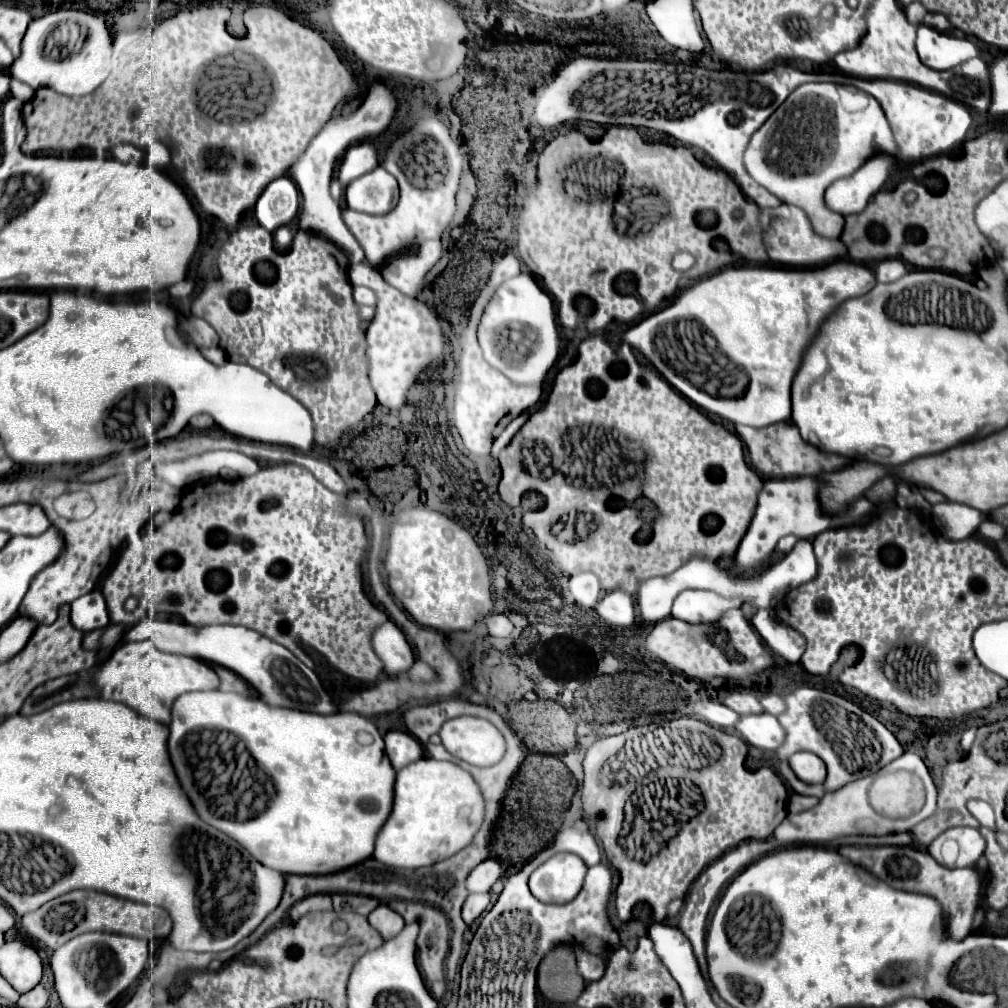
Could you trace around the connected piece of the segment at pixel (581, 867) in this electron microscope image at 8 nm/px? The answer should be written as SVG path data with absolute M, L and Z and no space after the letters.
M556 854L538 866L528 884L540 902L564 904L570 902L582 888L586 876L586 864L576 854Z

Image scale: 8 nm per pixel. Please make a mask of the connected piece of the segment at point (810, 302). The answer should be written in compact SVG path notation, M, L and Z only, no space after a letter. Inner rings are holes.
M882 260L874 266L866 266L866 264L856 264L856 262L834 262L828 264L824 268L814 268L814 270L782 270L782 268L770 268L770 266L730 266L720 270L718 274L712 274L708 278L702 278L698 282L694 282L692 286L688 286L686 290L682 290L682 294L676 298L676 302L656 314L652 314L650 318L642 320L640 324L632 326L622 340L628 342L630 346L638 348L652 364L654 368L670 382L670 386L674 386L684 398L688 398L690 402L694 402L698 408L710 412L710 414L718 414L722 420L728 420L732 424L746 424L752 428L764 428L776 422L786 422L790 420L790 384L792 378L800 366L804 348L810 344L810 340L814 338L814 334L818 332L820 324L824 322L824 318L830 316L830 312L834 312L834 308L838 308L844 300L854 298L854 296L862 296L866 292L870 292L876 284L884 284L884 282L896 282L900 276L904 276L906 264L902 260ZM678 318L692 318L698 320L704 330L716 338L718 348L736 364L740 366L746 376L748 376L748 390L738 396L738 398L714 398L708 392L700 392L696 386L692 386L686 378L678 376L668 362L664 362L662 352L656 348L656 334L660 330L660 326L678 320Z

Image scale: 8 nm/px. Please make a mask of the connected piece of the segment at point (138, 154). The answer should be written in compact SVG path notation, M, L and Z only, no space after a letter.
M120 144L120 146L112 148L112 156L122 162L136 162L136 164L144 162L144 152L134 146L128 146L128 144Z

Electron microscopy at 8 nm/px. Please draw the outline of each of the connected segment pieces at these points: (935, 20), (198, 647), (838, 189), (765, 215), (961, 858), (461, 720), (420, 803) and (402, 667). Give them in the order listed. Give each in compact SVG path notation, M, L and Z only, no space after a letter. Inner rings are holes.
M928 12L924 18L924 24L933 27L941 32L951 31L958 38L965 38L966 34L961 30L955 29L951 26L948 18L940 13Z
M146 618L140 624L132 626L124 640L152 640L156 648L170 654L182 654L206 662L220 664L238 676L242 676L246 682L250 682L262 696L264 702L272 706L284 706L284 708L298 708L304 712L316 712L316 714L332 714L336 712L336 706L328 692L322 688L318 676L304 666L290 650L284 646L264 638L260 632L244 628L244 626L232 626L232 624L212 624L212 626L192 626L186 622L174 622L174 620L154 620ZM296 668L302 668L302 674L296 672Z
M890 156L870 158L854 174L830 184L824 194L824 202L828 204L830 210L844 216L862 212L870 196L874 196L880 190L880 186L886 182L890 166L892 166Z
M782 204L778 208L760 208L758 222L764 230L762 240L772 262L790 264L790 266L820 266L820 264L828 264L832 260L844 258L848 252L842 240L830 240L830 238L818 236L812 230L812 224L806 212L792 204Z
M950 828L942 832L930 846L932 858L946 868L972 868L986 850L986 840L976 828Z
M458 716L456 720L444 722L438 734L442 746L452 756L472 766L492 766L506 752L502 734L484 718Z
M420 758L396 772L394 804L376 836L374 858L394 868L422 868L470 844L482 824L484 798L474 778L452 762Z
M386 622L376 628L372 636L372 646L380 660L384 662L384 670L390 676L398 676L400 672L406 672L414 664L412 650L402 634L402 630L394 622Z

